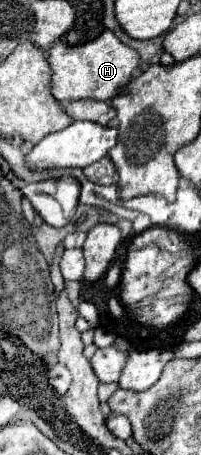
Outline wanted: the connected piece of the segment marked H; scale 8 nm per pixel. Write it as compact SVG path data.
M105 30L99 38L81 46L67 46L59 42L47 50L47 58L53 70L53 78L51 78L53 96L59 102L69 102L79 98L111 100L113 96L125 92L127 84L137 74L141 62L139 54L133 48L121 44L121 40L117 40L117 36L109 30Z

